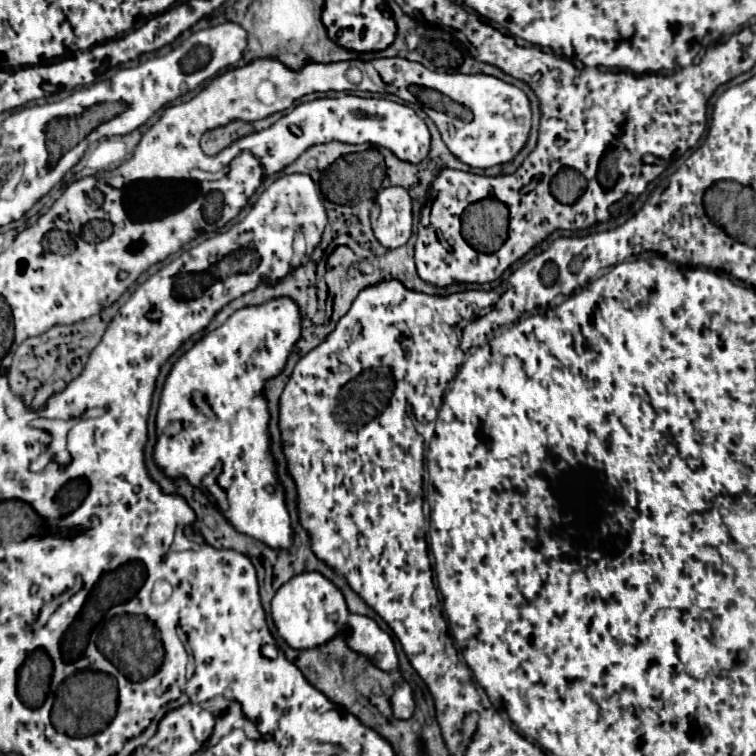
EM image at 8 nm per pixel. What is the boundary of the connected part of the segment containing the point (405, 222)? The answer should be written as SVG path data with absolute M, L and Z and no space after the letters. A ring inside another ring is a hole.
M402 187L382 189L375 198L370 220L372 231L386 249L402 247L412 235L412 198Z

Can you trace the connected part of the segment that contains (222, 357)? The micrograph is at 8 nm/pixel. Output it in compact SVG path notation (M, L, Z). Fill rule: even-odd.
M282 297L274 299L268 303L262 303L258 307L244 307L238 309L234 315L226 319L224 325L220 325L214 331L208 331L192 349L188 349L174 365L172 371L166 377L166 383L160 393L160 405L156 413L156 445L154 445L154 461L160 465L162 473L176 481L176 479L186 479L192 483L192 487L198 487L200 481L218 465L222 463L222 473L218 475L218 485L226 491L228 497L228 511L224 517L236 531L256 537L258 541L270 545L270 547L280 547L286 549L292 541L292 529L290 529L290 515L284 505L284 489L278 485L276 479L276 469L274 461L270 457L270 439L268 439L268 407L264 399L264 381L278 375L286 359L294 347L294 343L300 339L300 315L298 307L292 299ZM192 391L202 391L208 405L212 407L214 415L218 421L208 421L202 417L196 407L190 401ZM172 421L182 421L182 433L176 437L164 435L164 429Z

